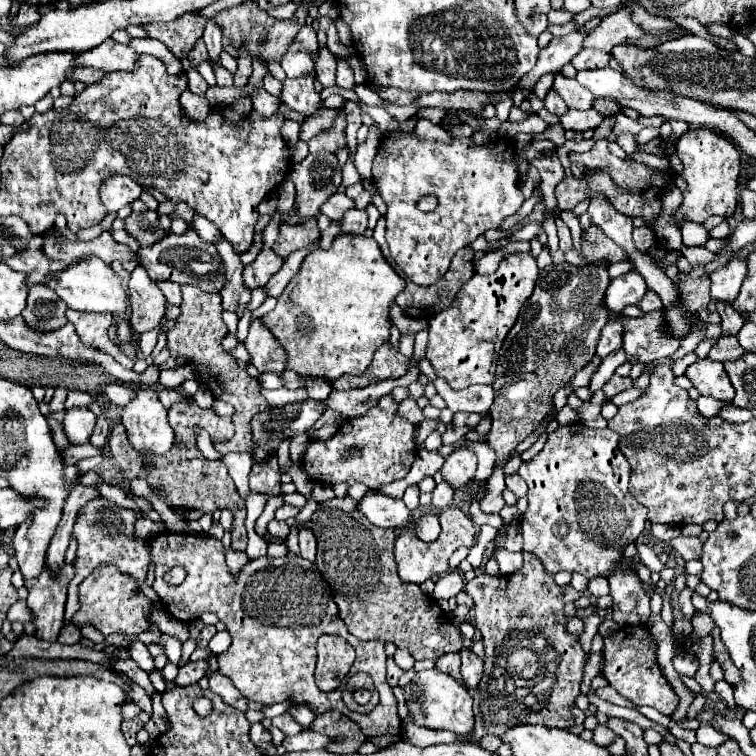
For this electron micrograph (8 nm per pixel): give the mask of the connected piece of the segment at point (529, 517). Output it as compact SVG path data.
M574 422L574 424L568 424L568 426L558 426L554 432L548 432L548 438L546 438L546 444L544 448L530 460L530 462L522 462L518 474L526 480L528 484L528 510L522 514L522 536L524 536L524 550L536 554L544 568L548 568L548 574L556 574L560 570L568 570L568 572L580 572L584 574L586 578L596 578L596 576L608 576L616 564L620 564L624 560L622 556L622 548L630 542L634 542L640 532L644 530L646 526L646 510L642 504L636 502L636 498L630 494L628 490L628 478L630 478L630 464L628 460L624 458L624 454L618 450L618 434L604 428L604 430L596 430L596 428L588 428L584 426L582 422Z

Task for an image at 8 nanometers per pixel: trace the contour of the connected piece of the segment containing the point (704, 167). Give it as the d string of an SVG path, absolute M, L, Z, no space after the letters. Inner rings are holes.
M710 128L688 130L682 140L676 142L676 152L684 164L682 178L688 182L688 190L684 192L684 202L674 214L680 222L682 216L690 218L692 222L704 222L712 214L732 216L736 210L736 196L738 196L738 172L740 172L740 152L736 146L716 134Z

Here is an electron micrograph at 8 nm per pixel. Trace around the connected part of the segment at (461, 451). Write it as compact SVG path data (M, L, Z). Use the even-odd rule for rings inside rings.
M456 448L440 468L444 480L456 490L464 490L470 480L474 480L476 472L476 454L468 448Z

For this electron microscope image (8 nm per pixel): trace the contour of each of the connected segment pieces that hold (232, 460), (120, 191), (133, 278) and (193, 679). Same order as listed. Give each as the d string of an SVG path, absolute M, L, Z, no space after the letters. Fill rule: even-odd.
M244 452L244 454L226 454L222 458L222 462L228 466L230 476L232 476L236 488L240 490L240 494L246 496L250 492L248 476L250 476L250 468L252 468L252 456L248 452Z
M110 174L100 184L100 200L106 212L118 212L122 206L140 198L142 188L124 174Z
M136 266L136 270L130 274L128 282L130 294L132 294L132 328L142 334L152 328L158 328L164 318L164 304L166 298L156 286L154 280L148 278L146 270L142 266Z
M204 660L186 662L184 666L180 666L174 682L178 686L190 686L190 684L196 684L202 676L206 676L206 672L208 672L208 662L204 662Z

